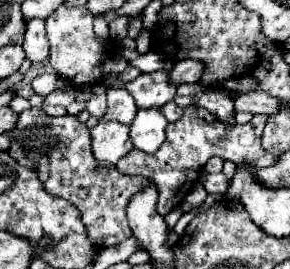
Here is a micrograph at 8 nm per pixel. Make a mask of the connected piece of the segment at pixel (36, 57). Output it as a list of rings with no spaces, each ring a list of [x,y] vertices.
[[[31,21],[27,25],[23,51],[31,63],[43,63],[49,57],[49,43],[45,39],[45,23],[43,21]]]

